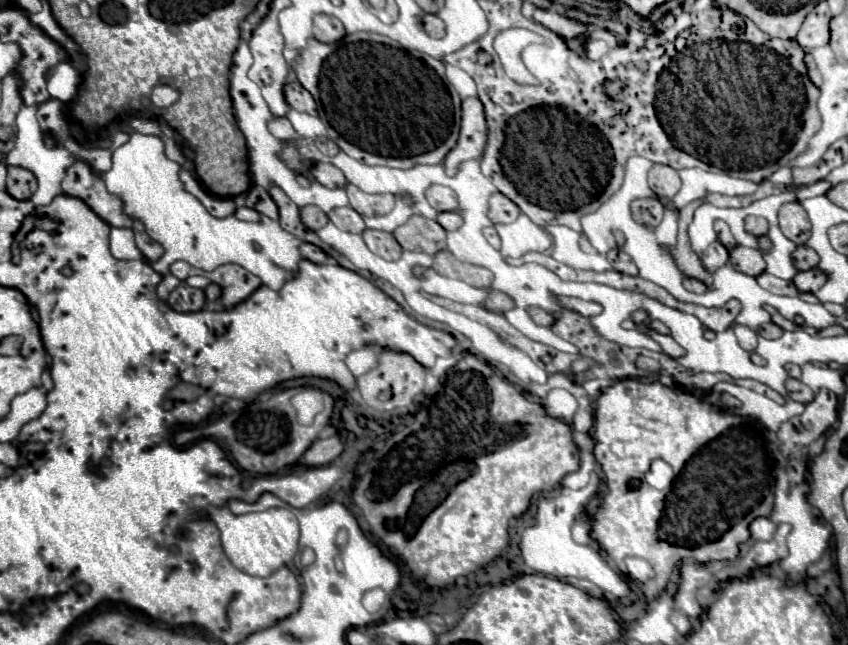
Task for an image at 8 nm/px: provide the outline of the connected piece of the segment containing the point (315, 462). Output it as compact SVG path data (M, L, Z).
M332 436L332 438L326 438L326 440L316 440L304 452L302 464L306 464L306 466L326 466L326 464L332 464L340 454L342 454L342 442L340 442L338 436Z

